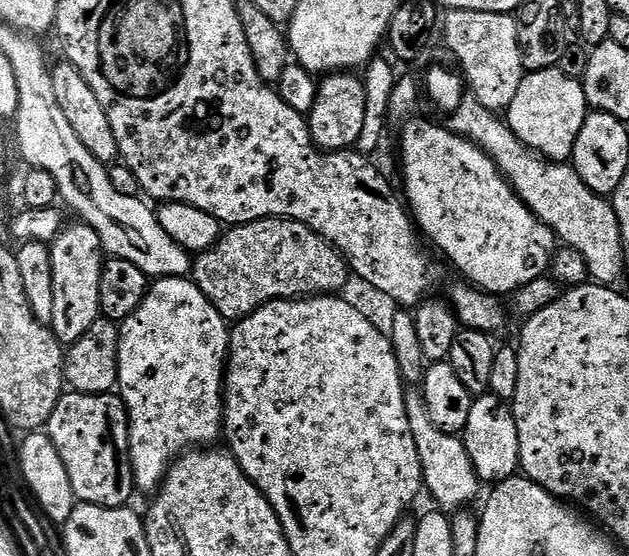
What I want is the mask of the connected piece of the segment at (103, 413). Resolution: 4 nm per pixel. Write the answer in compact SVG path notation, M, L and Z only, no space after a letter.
M64 391L45 431L69 470L76 501L115 508L132 503L131 495L136 495L137 489L131 469L127 408L118 395Z

